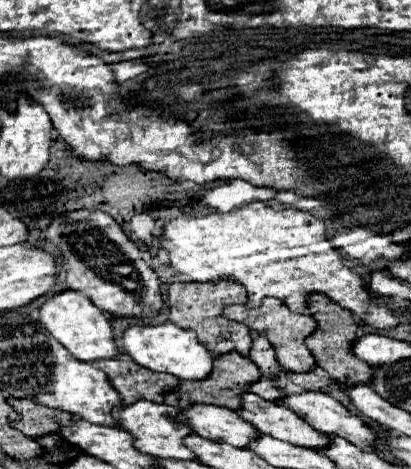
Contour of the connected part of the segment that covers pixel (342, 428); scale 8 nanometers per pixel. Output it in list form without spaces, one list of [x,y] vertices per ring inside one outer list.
[[[301,392],[301,394],[287,394],[283,398],[283,404],[287,408],[291,408],[297,416],[301,416],[309,426],[313,426],[315,430],[327,434],[327,436],[341,436],[345,440],[349,440],[355,446],[361,448],[371,448],[375,446],[377,440],[377,432],[371,430],[357,414],[351,414],[339,400],[335,400],[333,396],[325,394],[325,392]]]

